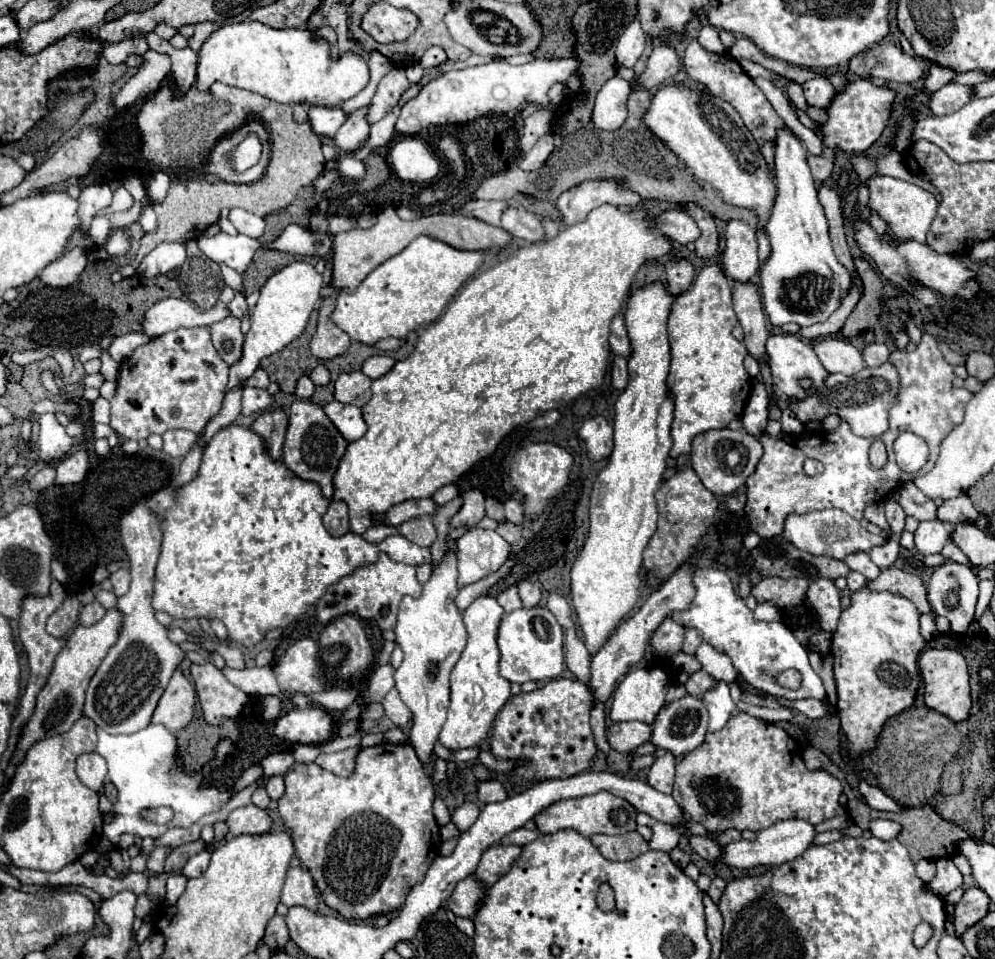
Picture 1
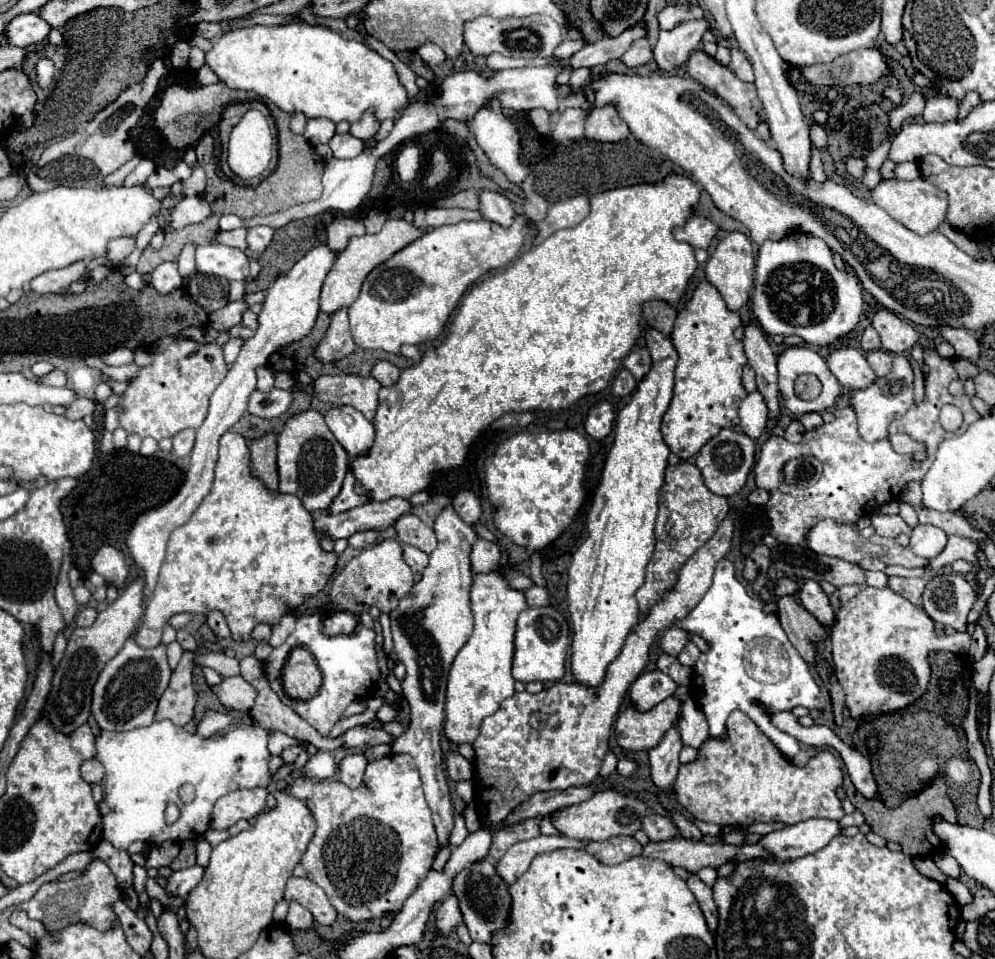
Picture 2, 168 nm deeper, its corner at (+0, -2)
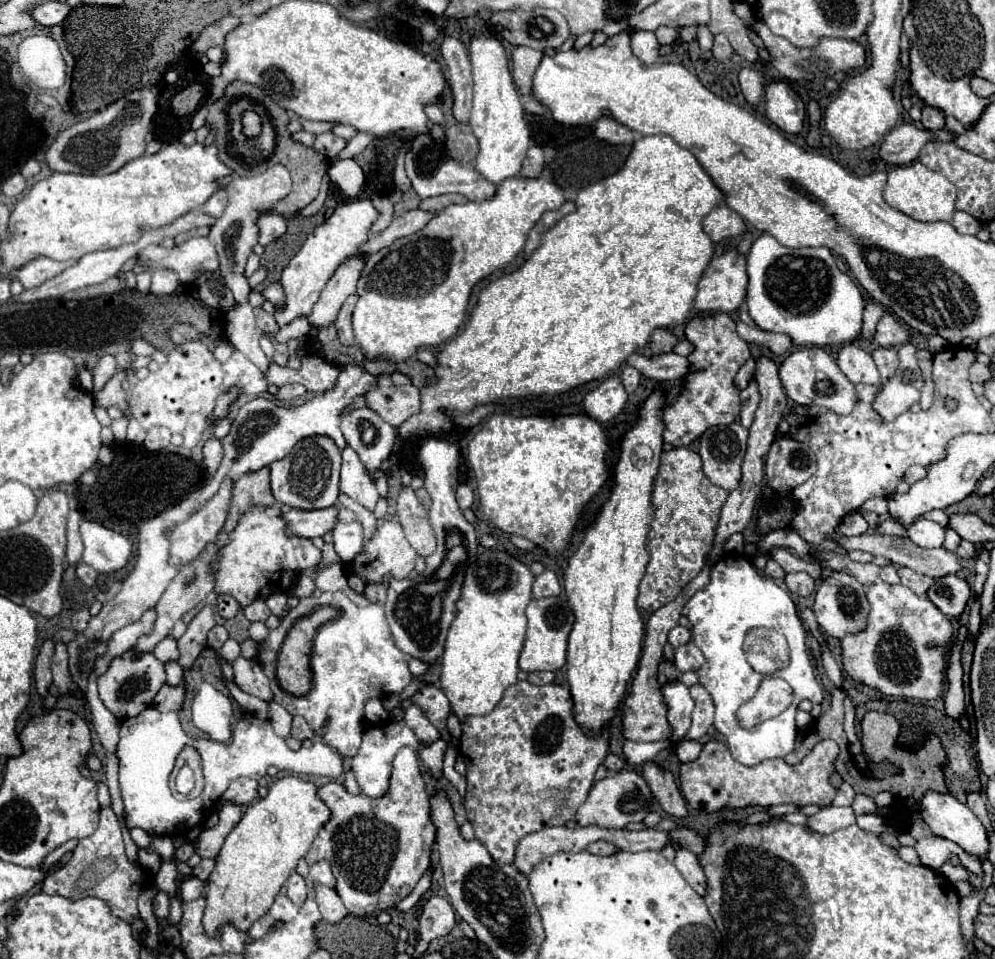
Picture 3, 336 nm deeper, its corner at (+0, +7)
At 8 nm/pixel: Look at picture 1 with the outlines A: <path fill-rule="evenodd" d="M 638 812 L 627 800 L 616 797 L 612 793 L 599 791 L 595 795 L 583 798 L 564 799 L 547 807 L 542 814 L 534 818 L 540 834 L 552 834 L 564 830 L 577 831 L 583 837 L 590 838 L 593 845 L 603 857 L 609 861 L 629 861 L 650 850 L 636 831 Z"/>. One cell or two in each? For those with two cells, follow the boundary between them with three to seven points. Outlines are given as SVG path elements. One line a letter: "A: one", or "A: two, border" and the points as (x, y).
A: two, border (635, 830), (628, 830), (622, 834), (614, 835), (597, 833), (590, 838)

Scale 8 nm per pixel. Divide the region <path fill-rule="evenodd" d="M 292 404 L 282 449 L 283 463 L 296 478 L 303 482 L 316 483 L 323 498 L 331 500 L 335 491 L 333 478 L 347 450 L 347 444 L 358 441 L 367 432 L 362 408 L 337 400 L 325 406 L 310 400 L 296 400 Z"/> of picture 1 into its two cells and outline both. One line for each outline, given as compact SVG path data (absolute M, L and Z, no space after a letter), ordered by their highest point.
M296 400L292 404L282 449L283 463L296 478L303 482L316 483L323 498L331 500L335 491L333 478L347 450L348 441L345 441L335 425L327 418L323 406L310 400Z
M334 400L323 406L323 409L327 418L348 443L358 441L367 432L367 423L363 418L362 408Z

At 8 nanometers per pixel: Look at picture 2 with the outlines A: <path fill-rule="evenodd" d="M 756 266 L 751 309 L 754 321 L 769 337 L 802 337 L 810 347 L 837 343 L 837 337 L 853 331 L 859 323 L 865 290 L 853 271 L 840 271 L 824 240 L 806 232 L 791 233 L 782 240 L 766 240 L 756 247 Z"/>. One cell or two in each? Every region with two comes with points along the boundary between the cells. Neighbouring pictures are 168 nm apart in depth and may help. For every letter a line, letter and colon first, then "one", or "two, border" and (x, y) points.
A: one

